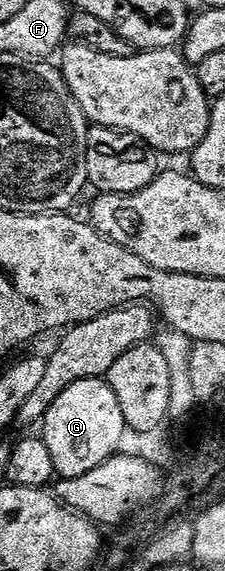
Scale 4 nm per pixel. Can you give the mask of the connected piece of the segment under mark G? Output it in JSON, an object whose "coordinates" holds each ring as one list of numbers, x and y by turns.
{"coordinates":[[91,378,90,380,78,380,78,384,70,384,54,404,44,413,42,419,42,437,46,448,50,448,50,456,54,459,54,468,61,479,77,478,102,464,107,458,112,457,121,449,126,435,126,423,124,409,118,404,118,396,114,388,110,388,104,378]]}

